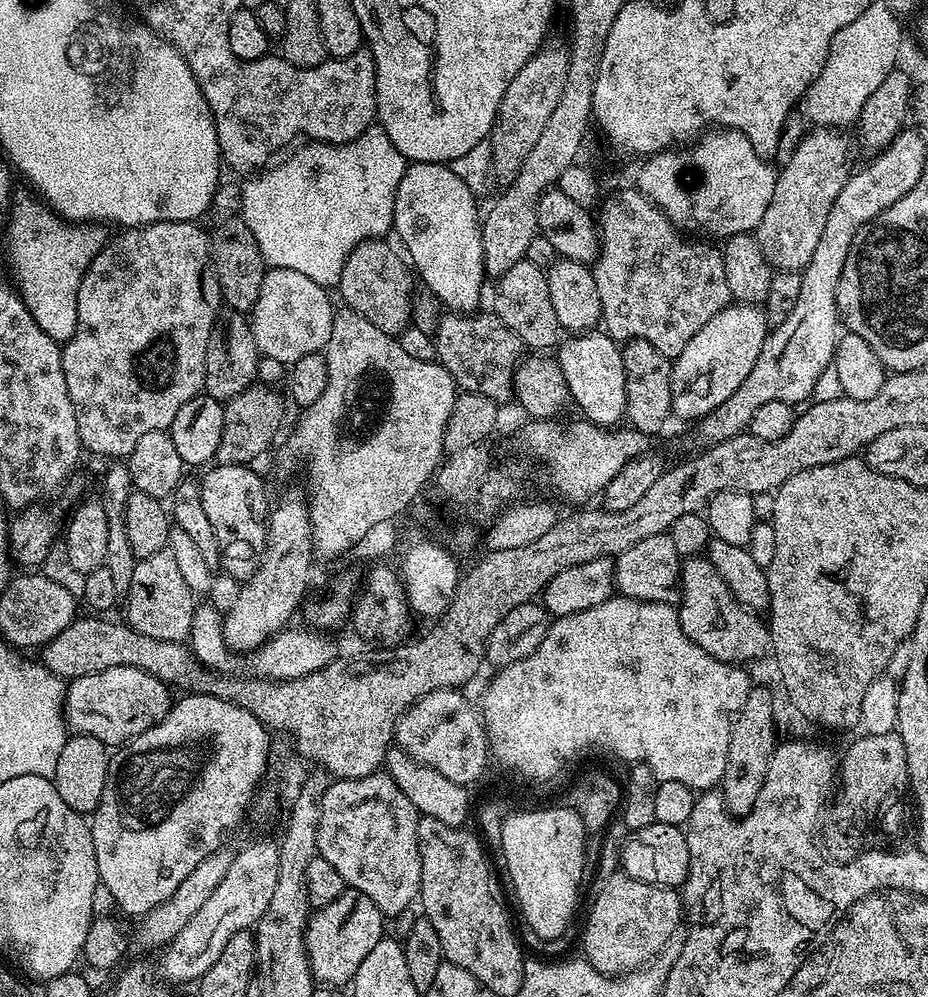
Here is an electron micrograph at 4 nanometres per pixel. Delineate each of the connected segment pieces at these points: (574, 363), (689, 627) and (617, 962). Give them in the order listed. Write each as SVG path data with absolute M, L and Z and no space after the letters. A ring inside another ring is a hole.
M603 330L572 334L567 339L559 345L558 359L571 403L580 407L584 415L581 417L587 423L597 426L619 425L625 419L626 410L626 374L622 366L621 345Z
M703 555L683 561L680 569L680 595L678 597L680 625L690 638L706 654L727 664L748 666L770 648L767 623L755 611L748 611L735 600L726 582L719 576L711 562Z
M623 870L605 875L602 881L604 885L597 890L596 897L592 900L592 909L588 912L588 921L584 924L582 956L602 975L620 978L651 964L666 946L666 942L670 942L670 938L682 924L682 896L675 888L663 888L657 884L638 882L638 878L630 878Z

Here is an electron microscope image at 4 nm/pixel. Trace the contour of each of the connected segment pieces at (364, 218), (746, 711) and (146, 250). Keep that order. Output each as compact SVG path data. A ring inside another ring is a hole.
M373 126L358 138L354 138L349 144L341 144L333 142L320 142L324 144L304 144L290 160L284 160L277 168L268 166L259 174L253 175L244 184L244 189L240 192L240 212L239 215L246 222L246 226L250 226L250 234L254 234L254 239L258 241L258 250L262 250L262 258L268 268L285 268L286 270L298 270L298 274L306 274L306 278L310 278L314 282L321 284L323 288L331 289L333 286L339 285L340 275L346 266L346 258L350 258L350 254L364 240L374 240L377 238L387 237L393 231L392 215L394 214L394 194L398 190L398 182L402 178L406 161L402 153L394 146L394 142L390 142L390 138L384 131Z
M749 687L746 702L742 702L742 710L738 710L732 718L726 770L718 785L724 797L724 807L732 816L739 818L754 810L754 802L758 802L758 790L762 790L762 782L766 782L766 774L770 770L770 758L777 743L776 704L772 701L771 690Z
M175 220L174 222L142 224L138 228L121 231L121 236L113 235L84 271L84 277L78 290L78 326L70 339L63 341L60 357L62 358L62 370L66 374L66 390L74 406L74 418L78 418L78 438L81 445L87 451L89 448L96 456L126 458L146 434L171 429L174 414L178 414L178 410L182 410L182 406L186 406L190 398L204 392L206 346L210 342L212 325L215 324L216 317L222 308L222 297L220 279L216 277L216 266L212 262L210 236L207 231L203 232L200 226L199 223L191 220Z

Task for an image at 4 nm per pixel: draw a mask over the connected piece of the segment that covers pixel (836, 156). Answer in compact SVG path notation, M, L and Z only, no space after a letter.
M835 128L811 129L809 136L800 140L800 145L792 152L792 157L776 174L774 198L762 214L762 222L754 229L754 235L766 262L781 272L803 272L804 267L814 258L814 249L818 247L818 238L822 238L822 229L830 215L830 206L834 198L842 194L850 175L848 159L852 152L848 149L848 140L843 131Z

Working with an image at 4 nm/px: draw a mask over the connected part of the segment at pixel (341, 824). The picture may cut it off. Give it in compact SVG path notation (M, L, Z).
M381 770L366 778L353 780L333 779L320 803L320 821L318 822L318 842L316 851L338 874L342 874L347 887L358 890L378 906L385 917L392 918L417 903L422 878L422 862L418 850L418 822L420 816L416 808L398 790L398 786Z

